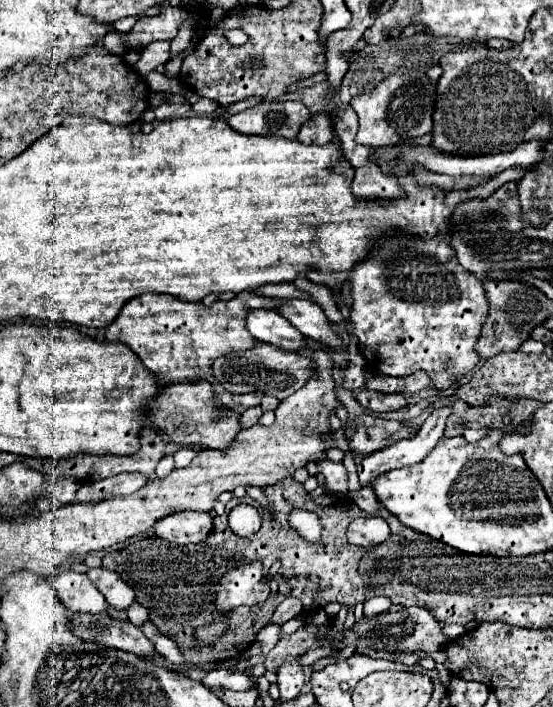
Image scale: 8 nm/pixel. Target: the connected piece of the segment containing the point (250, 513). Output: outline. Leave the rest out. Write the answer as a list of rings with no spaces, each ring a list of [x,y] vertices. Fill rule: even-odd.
[[[235,505],[229,511],[229,527],[237,537],[249,537],[261,527],[261,513],[251,505]]]

